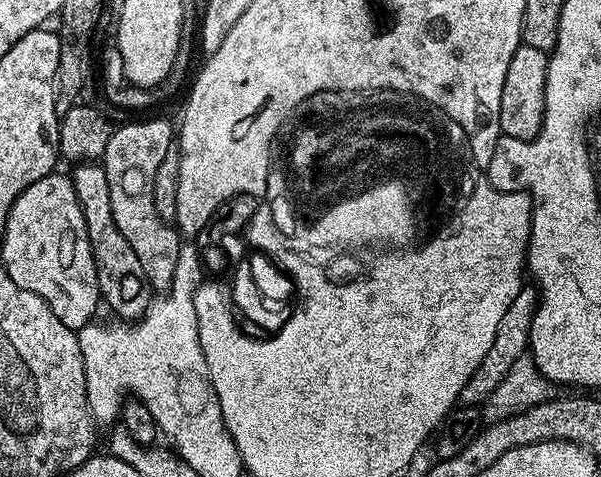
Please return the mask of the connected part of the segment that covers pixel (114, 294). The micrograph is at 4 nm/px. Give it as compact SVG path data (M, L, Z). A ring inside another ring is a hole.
M85 161L75 169L76 171L71 171L70 177L86 220L100 297L103 305L108 305L116 313L117 319L131 324L147 312L154 297L152 285L146 280L146 272L142 272L142 264L138 261L134 248L130 248L126 236L118 232L118 224L114 224L114 212L110 208L110 184L106 181L103 165L95 161Z

